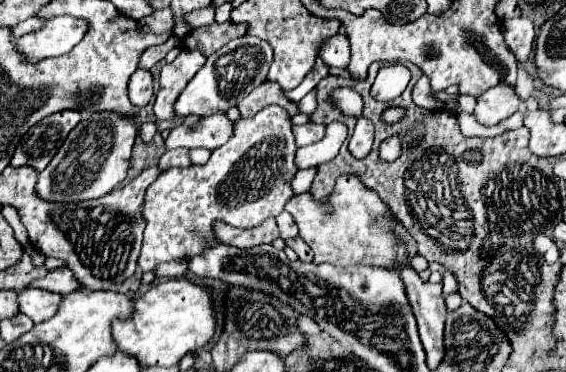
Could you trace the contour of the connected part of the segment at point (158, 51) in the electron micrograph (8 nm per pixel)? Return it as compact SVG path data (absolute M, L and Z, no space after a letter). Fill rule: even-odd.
M172 35L166 43L162 43L162 45L154 45L154 47L148 47L142 55L140 55L140 63L138 63L138 67L142 67L142 69L152 69L156 63L160 63L164 57L166 57L166 53L170 51L170 49L174 49L176 47L176 37Z

